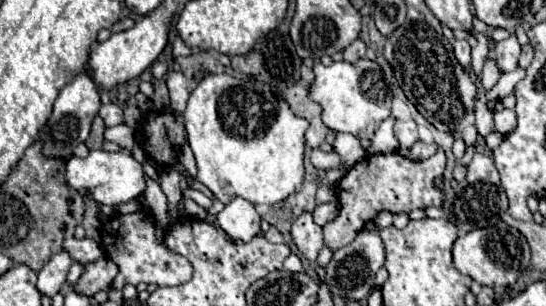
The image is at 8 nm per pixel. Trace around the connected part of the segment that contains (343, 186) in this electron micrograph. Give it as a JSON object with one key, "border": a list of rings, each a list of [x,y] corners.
{"border":[[[439,148],[437,154],[433,154],[427,160],[415,162],[399,152],[389,154],[369,154],[361,162],[357,162],[353,168],[347,170],[347,174],[335,184],[337,200],[339,200],[339,214],[335,220],[327,222],[323,226],[323,240],[325,246],[335,252],[343,248],[345,244],[353,242],[355,236],[365,228],[369,220],[375,220],[375,216],[383,210],[387,212],[411,212],[415,208],[429,208],[443,204],[443,190],[435,188],[435,178],[443,176],[445,170],[445,152]]]}

